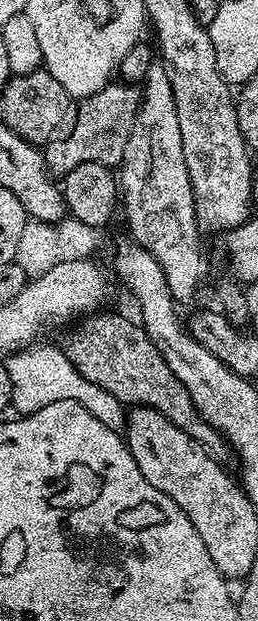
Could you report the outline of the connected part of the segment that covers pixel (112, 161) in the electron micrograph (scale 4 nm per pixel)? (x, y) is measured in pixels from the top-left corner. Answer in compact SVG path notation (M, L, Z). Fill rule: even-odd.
M112 81L88 99L78 100L76 107L79 108L76 111L74 108L73 122L66 128L67 135L65 131L46 144L47 170L52 176L65 177L70 171L77 169L77 165L86 163L100 163L112 169L118 168L125 157L125 145L129 145L140 102L140 88L123 81Z

